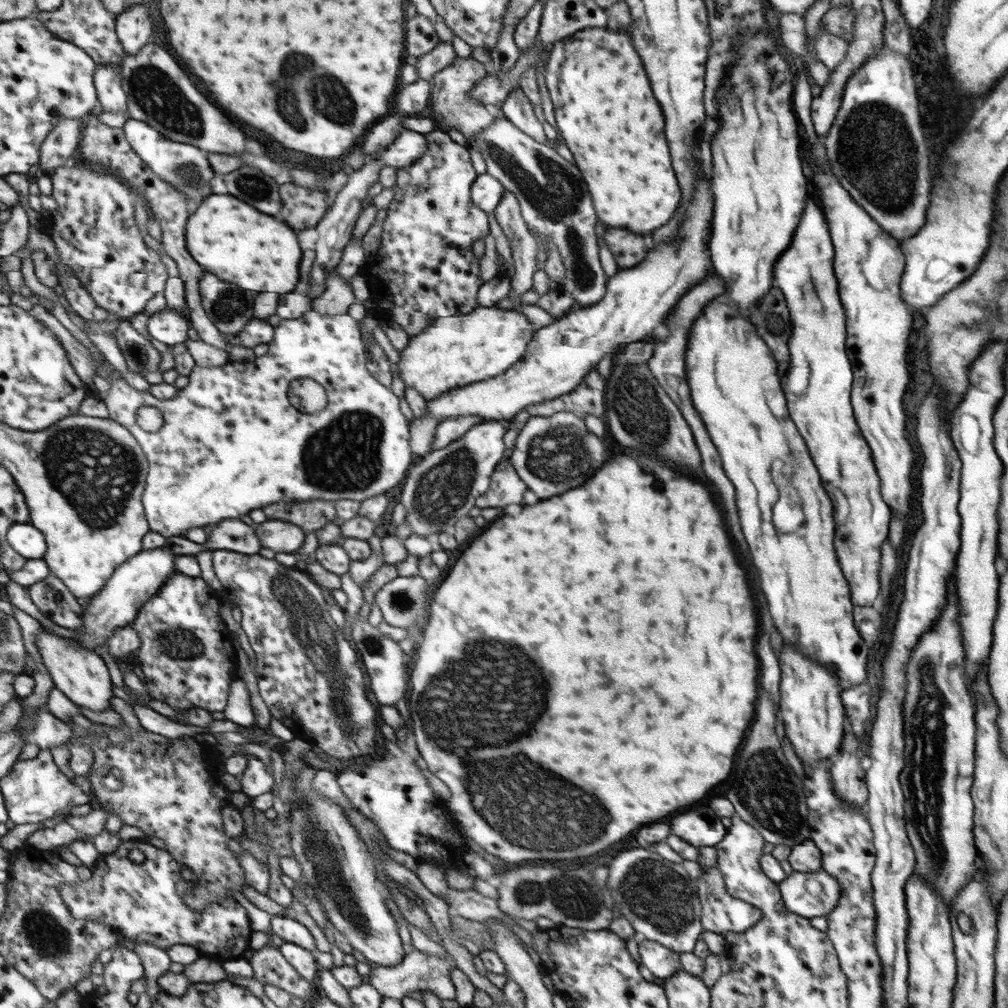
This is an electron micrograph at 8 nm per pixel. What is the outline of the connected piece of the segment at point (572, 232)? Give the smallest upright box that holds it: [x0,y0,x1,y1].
[467,117,605,307]

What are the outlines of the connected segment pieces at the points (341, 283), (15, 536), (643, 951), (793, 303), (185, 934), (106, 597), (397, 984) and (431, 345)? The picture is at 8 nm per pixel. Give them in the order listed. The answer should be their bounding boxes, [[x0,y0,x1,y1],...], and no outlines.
[[312,268,356,316],[8,523,48,559],[637,938,680,980],[775,196,889,606],[61,840,254,962],[72,547,178,651],[368,948,456,1000],[398,307,535,400]]

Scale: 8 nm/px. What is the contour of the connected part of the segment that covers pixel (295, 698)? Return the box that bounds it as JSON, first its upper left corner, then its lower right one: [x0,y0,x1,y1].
[213,550,382,761]

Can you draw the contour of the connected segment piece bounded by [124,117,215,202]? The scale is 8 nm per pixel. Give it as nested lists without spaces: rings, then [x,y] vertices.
[[[133,117],[125,124],[124,131],[133,150],[137,152],[138,156],[141,156],[141,159],[159,178],[163,178],[165,183],[175,184],[175,188],[185,192],[191,200],[199,200],[199,202],[213,194],[211,180],[213,180],[215,172],[211,168],[207,152],[203,152],[201,148],[197,148],[195,145],[171,140],[150,124],[142,120],[135,120]]]

